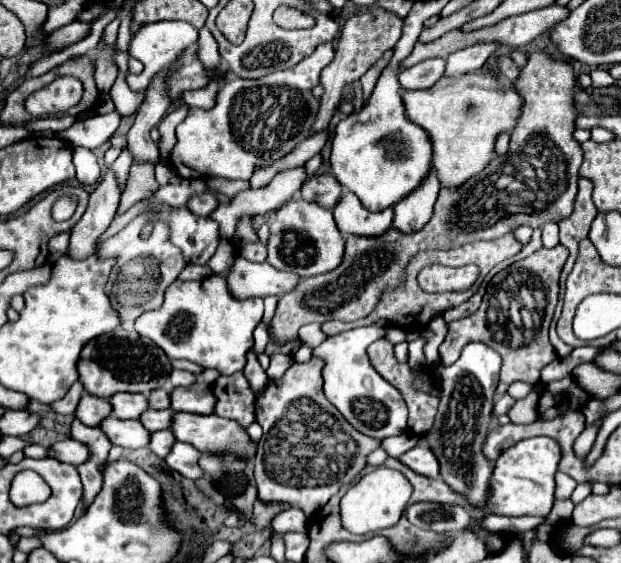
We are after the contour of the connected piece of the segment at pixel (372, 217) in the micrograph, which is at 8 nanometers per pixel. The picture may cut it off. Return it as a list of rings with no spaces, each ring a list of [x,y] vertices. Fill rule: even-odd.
[[[343,192],[333,214],[341,234],[377,236],[377,234],[385,234],[385,230],[389,230],[393,222],[393,208],[387,208],[383,212],[369,212],[361,206],[359,198],[351,192]]]

